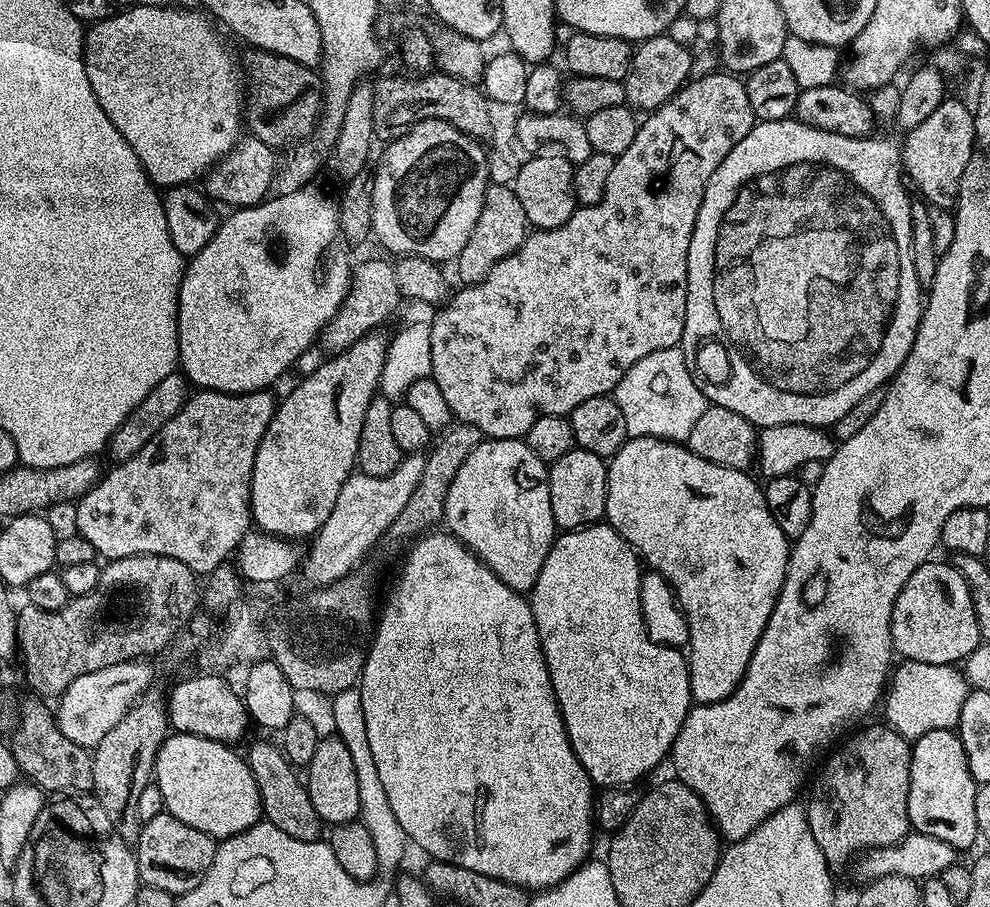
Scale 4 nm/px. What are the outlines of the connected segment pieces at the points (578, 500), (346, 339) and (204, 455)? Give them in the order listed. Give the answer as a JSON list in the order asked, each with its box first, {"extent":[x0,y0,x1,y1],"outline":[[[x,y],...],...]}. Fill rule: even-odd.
[{"extent":[548,447,608,529],"outline":[[[582,447],[570,449],[562,458],[551,461],[548,469],[550,486],[550,510],[554,510],[557,529],[587,528],[605,519],[606,490],[608,489],[608,465],[605,457]]]},{"extent":[322,260,402,354],"outline":[[[368,260],[365,264],[357,263],[352,278],[352,289],[349,290],[348,296],[344,299],[344,304],[338,310],[336,317],[324,327],[322,333],[323,347],[325,349],[328,347],[329,353],[332,354],[346,351],[355,340],[361,340],[368,332],[384,326],[380,324],[386,323],[399,310],[400,303],[402,303],[402,297],[398,286],[398,278],[396,277],[396,269],[391,263],[387,264],[384,260]]]},{"extent":[76,390,278,574],"outline":[[[200,390],[189,395],[188,399],[184,401],[182,410],[178,410],[178,414],[174,414],[174,418],[170,418],[170,422],[166,422],[166,426],[162,426],[162,430],[158,430],[158,434],[154,438],[150,438],[150,442],[146,442],[146,446],[142,446],[142,450],[138,450],[138,454],[134,454],[130,459],[112,466],[116,468],[110,469],[109,472],[107,469],[106,475],[85,496],[80,497],[76,504],[79,536],[86,538],[86,542],[90,542],[90,546],[94,546],[97,557],[108,562],[126,558],[128,555],[150,555],[174,558],[186,565],[191,572],[197,574],[210,574],[214,569],[221,567],[227,561],[224,559],[227,556],[229,559],[235,553],[236,548],[242,542],[242,538],[254,524],[250,503],[252,499],[252,467],[260,440],[266,434],[272,416],[278,407],[277,397],[272,397],[272,394],[268,390],[243,394]]]}]

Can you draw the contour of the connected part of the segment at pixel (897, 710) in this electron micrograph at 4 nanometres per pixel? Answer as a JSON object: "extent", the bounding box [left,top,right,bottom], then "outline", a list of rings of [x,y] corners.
{"extent":[886,660,970,738],"outline":[[[904,660],[901,665],[895,669],[886,692],[887,723],[905,738],[915,738],[930,730],[955,729],[970,691],[963,671],[951,664],[927,664],[917,660]]]}

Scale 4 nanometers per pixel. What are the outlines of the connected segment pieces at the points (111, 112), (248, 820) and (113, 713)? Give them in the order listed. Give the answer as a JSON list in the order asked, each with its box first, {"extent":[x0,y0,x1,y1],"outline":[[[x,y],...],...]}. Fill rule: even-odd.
[{"extent":[84,4,242,185],"outline":[[[140,4],[137,8],[119,12],[95,21],[87,29],[84,65],[90,78],[90,90],[94,90],[98,106],[106,110],[106,118],[110,118],[118,134],[126,138],[130,150],[134,150],[153,184],[191,185],[199,181],[221,156],[236,147],[242,136],[240,76],[236,73],[232,52],[220,37],[221,29],[203,11]]]},{"extent":[154,730,262,838],"outline":[[[184,730],[181,736],[169,735],[156,755],[154,782],[160,787],[165,809],[182,823],[213,838],[237,836],[262,816],[252,769],[228,748],[227,743],[192,736]]]},{"extent":[55,666,149,750],"outline":[[[106,666],[102,670],[94,670],[90,674],[82,674],[82,678],[74,678],[66,691],[58,697],[60,709],[55,709],[56,724],[78,746],[86,750],[95,749],[97,744],[122,722],[122,718],[134,703],[134,698],[149,691],[144,685],[144,668],[112,668]]]}]

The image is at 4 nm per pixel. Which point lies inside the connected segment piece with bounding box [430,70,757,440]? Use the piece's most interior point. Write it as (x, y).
(562, 319)

